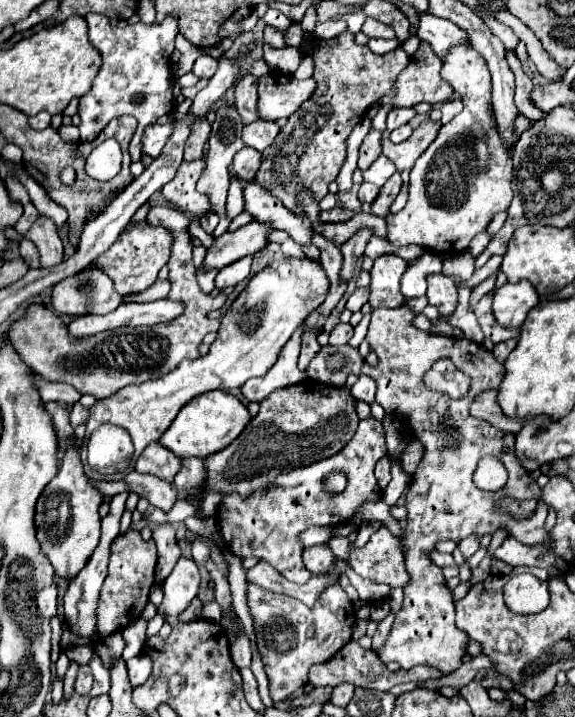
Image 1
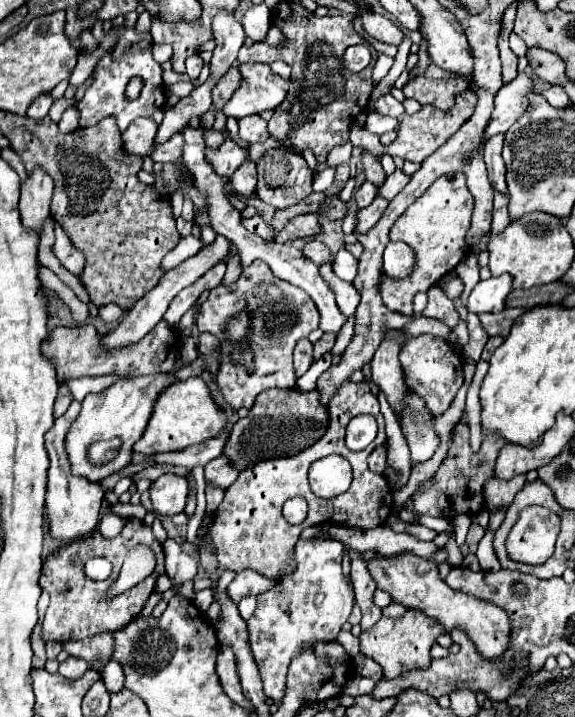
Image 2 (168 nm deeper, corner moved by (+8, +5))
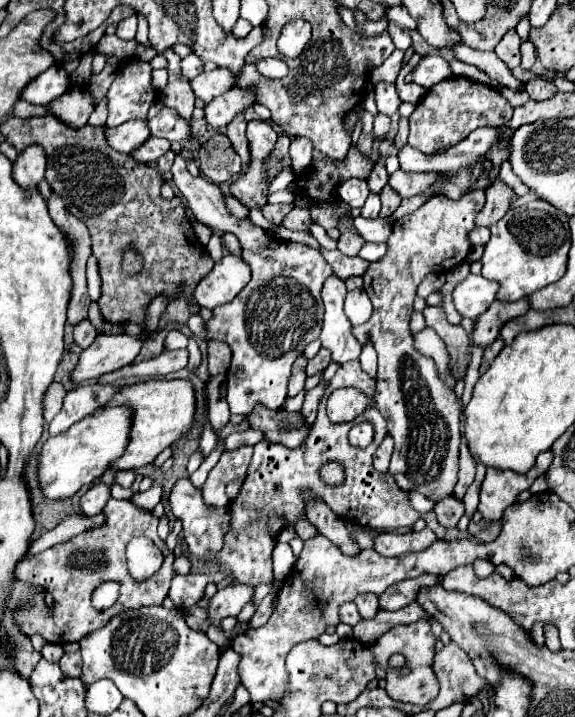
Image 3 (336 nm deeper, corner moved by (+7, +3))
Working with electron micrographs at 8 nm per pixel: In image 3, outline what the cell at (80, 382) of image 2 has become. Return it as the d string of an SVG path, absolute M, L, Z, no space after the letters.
M165 350L157 358L139 362L139 364L129 364L127 368L119 368L119 372L111 372L107 376L99 376L97 384L99 386L111 386L117 380L127 380L127 378L151 378L151 376L165 376L169 372L177 372L187 366L187 350Z

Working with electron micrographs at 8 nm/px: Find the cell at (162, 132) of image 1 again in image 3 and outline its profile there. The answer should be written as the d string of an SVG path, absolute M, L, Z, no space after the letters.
M131 120L117 128L107 128L109 146L123 154L131 154L139 144L147 142L147 138L151 138L151 132L147 132L147 120Z

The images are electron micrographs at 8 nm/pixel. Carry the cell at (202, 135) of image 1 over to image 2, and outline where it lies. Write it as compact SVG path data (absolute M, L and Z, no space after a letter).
M174 134L172 138L168 138L164 144L156 146L152 152L150 152L150 158L154 162L174 162L182 156L182 134Z

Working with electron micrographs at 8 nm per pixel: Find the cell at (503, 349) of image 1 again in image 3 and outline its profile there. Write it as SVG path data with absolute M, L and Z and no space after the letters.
M499 338L499 340L495 340L495 344L491 344L491 346L487 346L485 348L485 356L483 356L483 362L481 362L481 374L485 374L487 372L487 368L489 368L489 364L495 360L495 356L501 352L501 348L503 348L503 340Z

